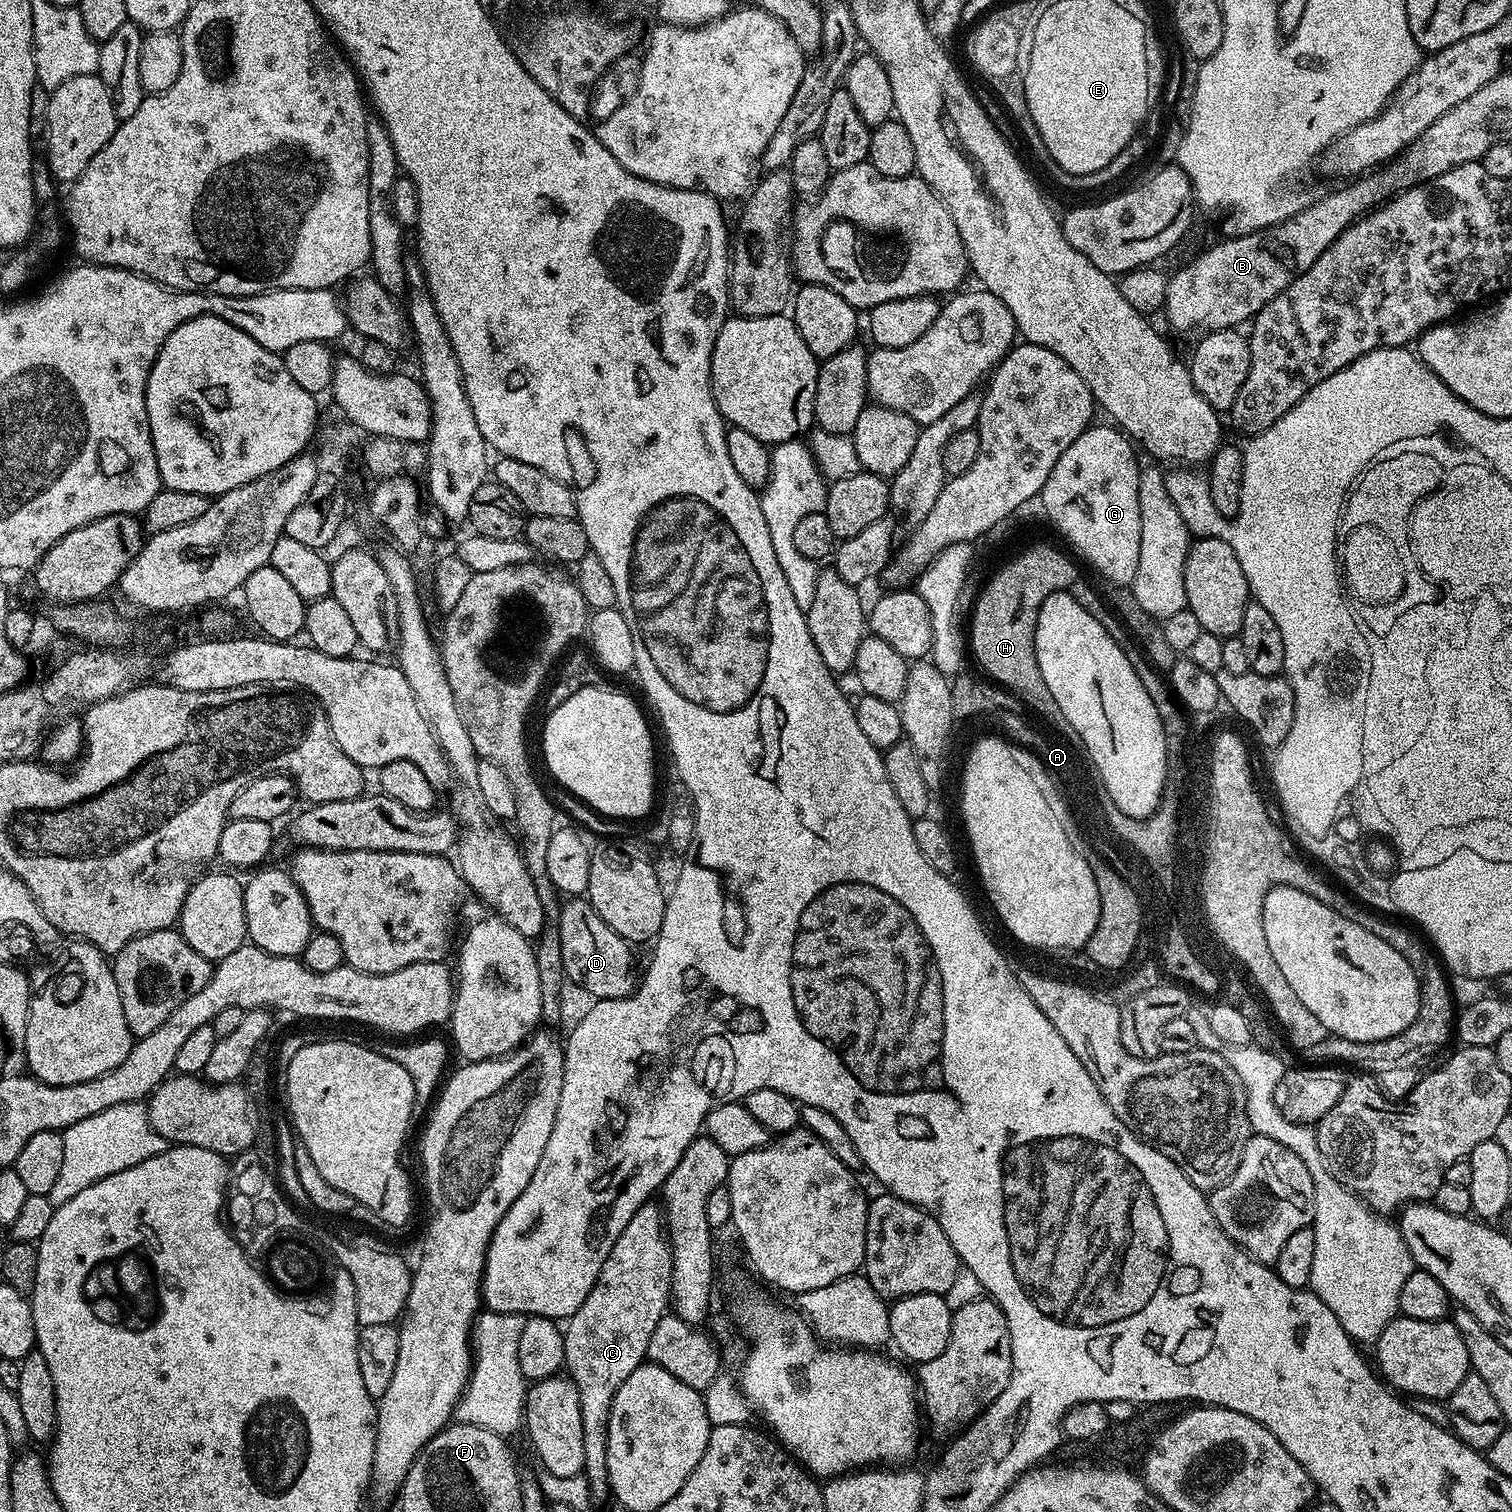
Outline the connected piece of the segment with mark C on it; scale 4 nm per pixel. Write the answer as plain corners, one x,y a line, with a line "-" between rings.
649,1202
642,1205
636,1211
634,1218
630,1218
630,1222
626,1222
626,1230
622,1230
622,1234
618,1234
618,1242
614,1242
614,1246
610,1250
610,1254
598,1274
598,1282
594,1282
590,1294
586,1294
586,1302
582,1302
582,1306
578,1306
576,1313
569,1316
563,1325
564,1368
566,1369
568,1379
574,1382
574,1386
578,1386
578,1402
582,1406
582,1454
584,1455
584,1470
582,1475
588,1480
589,1490
593,1497
598,1498
598,1496
604,1495
607,1497
610,1492
607,1478
607,1423
610,1422
611,1403
614,1402
614,1396
617,1394
618,1388
622,1386
622,1382
625,1382
626,1378
629,1378
630,1374
633,1374
640,1364
645,1363
648,1347
650,1346
650,1334
654,1334
654,1326
658,1326
658,1322
669,1311
671,1294
672,1248
668,1244
664,1226
664,1213
659,1203

